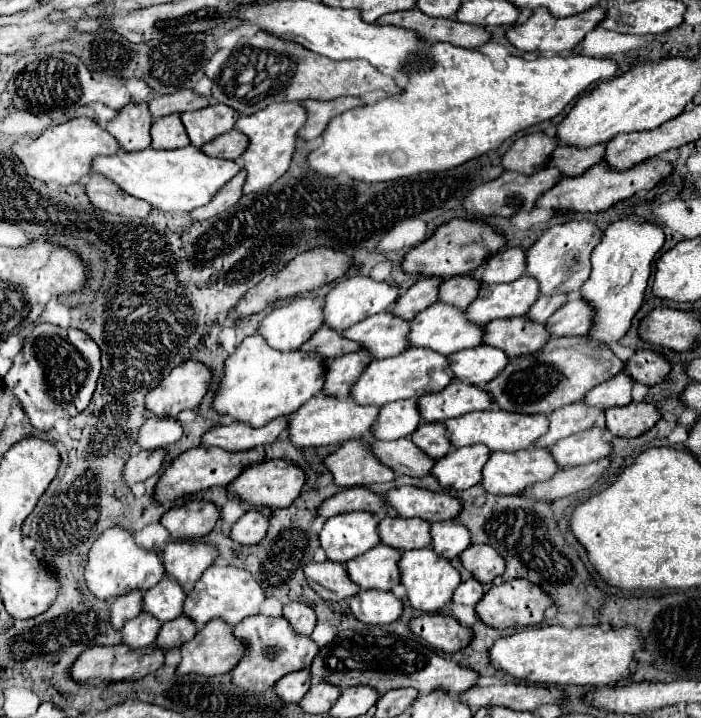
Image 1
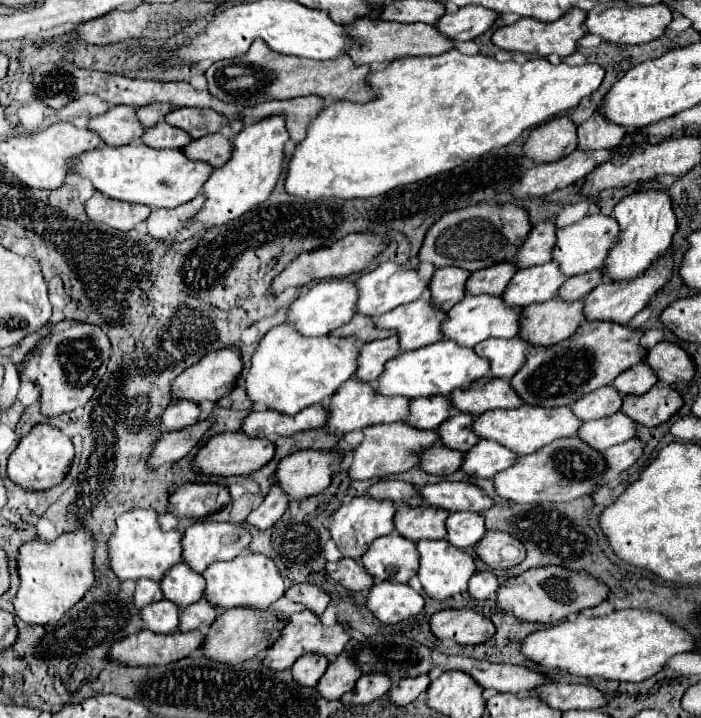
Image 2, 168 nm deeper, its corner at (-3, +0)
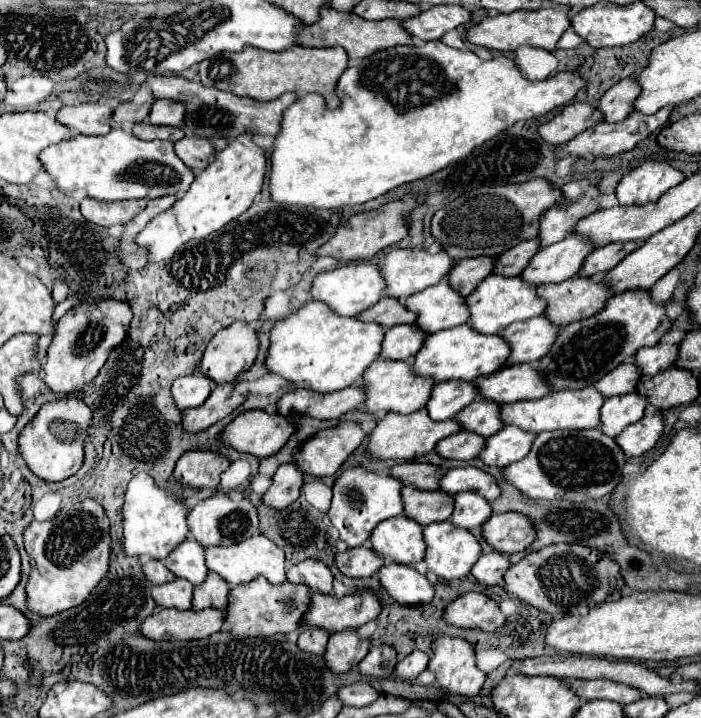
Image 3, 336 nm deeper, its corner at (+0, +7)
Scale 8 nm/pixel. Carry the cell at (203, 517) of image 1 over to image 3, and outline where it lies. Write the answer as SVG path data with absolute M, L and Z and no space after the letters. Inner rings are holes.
M186 452L174 468L174 480L184 488L206 490L220 484L220 474L230 466L226 458L212 452Z

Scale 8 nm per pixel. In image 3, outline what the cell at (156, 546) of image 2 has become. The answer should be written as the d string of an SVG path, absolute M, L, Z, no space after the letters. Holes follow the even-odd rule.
M144 472L136 474L128 484L124 506L122 506L124 552L136 558L146 556L146 558L164 560L178 544L182 544L188 538L186 514L188 514L188 506L182 500L158 488L148 474Z

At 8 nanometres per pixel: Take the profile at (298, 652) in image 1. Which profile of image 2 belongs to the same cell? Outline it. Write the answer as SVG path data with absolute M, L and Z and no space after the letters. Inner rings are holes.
M305 609L301 613L293 613L287 619L289 621L287 621L287 625L283 629L283 635L275 641L275 645L271 645L269 655L265 657L267 665L271 665L271 669L287 669L303 653L319 653L319 655L331 655L333 653L333 655L339 655L339 653L343 653L345 645L351 639L349 627L345 623L335 623L333 627L323 627L321 619L309 609Z

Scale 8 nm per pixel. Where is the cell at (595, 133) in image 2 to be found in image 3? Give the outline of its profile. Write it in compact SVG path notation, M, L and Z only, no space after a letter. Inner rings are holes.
M624 78L618 84L614 84L596 104L596 108L602 112L602 122L622 122L632 112L632 102L638 94L640 88L632 78Z

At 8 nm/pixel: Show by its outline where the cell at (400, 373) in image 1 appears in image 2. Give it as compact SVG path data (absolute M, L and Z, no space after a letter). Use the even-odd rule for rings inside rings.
M445 339L435 345L427 345L415 351L405 351L395 361L387 363L387 373L379 377L377 391L383 395L405 395L409 399L433 397L433 395L451 395L459 387L467 387L473 381L489 375L491 363L485 357L479 357L473 349L455 345L455 341Z

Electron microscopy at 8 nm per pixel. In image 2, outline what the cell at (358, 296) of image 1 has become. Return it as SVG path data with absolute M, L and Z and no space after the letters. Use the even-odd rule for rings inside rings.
M385 261L385 263L379 263L379 267L375 267L373 271L363 273L357 279L357 287L359 287L359 305L357 305L359 313L379 317L399 305L411 303L411 301L419 299L421 295L425 295L429 291L429 281L421 279L415 269L407 269L399 263Z

